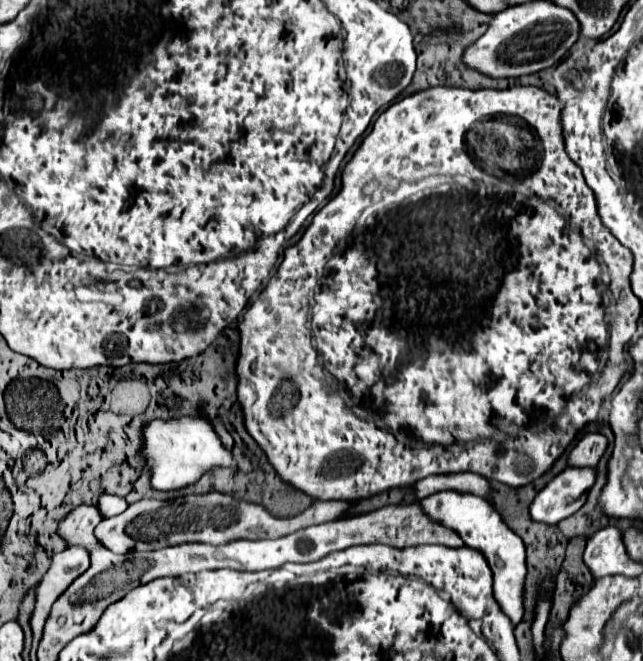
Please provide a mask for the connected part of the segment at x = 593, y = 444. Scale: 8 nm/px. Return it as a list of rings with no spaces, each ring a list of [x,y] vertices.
[[[587,432],[569,454],[569,466],[597,466],[607,450],[607,438],[599,432]]]

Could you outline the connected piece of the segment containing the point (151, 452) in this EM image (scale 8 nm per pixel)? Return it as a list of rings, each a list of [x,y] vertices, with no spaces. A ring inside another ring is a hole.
[[[201,414],[183,416],[179,420],[153,420],[145,428],[145,446],[141,456],[145,456],[147,466],[153,470],[151,484],[155,490],[177,490],[193,484],[205,472],[211,472],[215,466],[229,466],[233,456],[223,448],[219,436]]]

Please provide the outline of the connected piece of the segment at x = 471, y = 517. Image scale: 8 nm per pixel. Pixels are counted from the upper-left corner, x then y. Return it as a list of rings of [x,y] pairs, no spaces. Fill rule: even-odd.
[[[437,492],[421,500],[423,510],[443,526],[457,530],[463,538],[465,546],[483,552],[491,570],[493,570],[493,592],[495,600],[501,604],[501,610],[511,618],[513,626],[517,626],[523,618],[523,580],[527,574],[525,568],[525,544],[523,540],[501,520],[497,510],[483,498],[473,494],[459,494],[459,492]]]

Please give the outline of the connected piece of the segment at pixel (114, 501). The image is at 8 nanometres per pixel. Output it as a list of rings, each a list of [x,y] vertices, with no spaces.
[[[103,494],[103,496],[99,498],[99,510],[101,510],[101,514],[103,514],[105,518],[107,518],[107,516],[117,516],[117,514],[125,512],[127,508],[129,508],[129,504],[127,504],[125,498],[107,496],[107,494]]]

